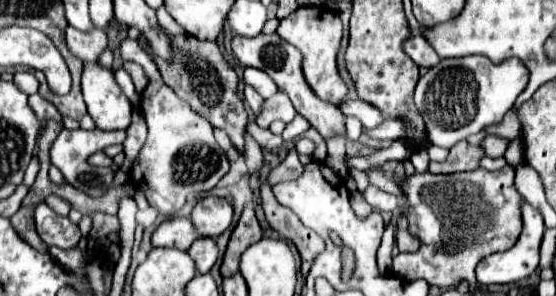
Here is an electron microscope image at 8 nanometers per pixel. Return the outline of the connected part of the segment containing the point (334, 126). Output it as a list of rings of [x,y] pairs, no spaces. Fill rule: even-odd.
[[[260,33],[256,37],[234,35],[232,37],[232,51],[240,59],[242,65],[256,67],[256,69],[262,69],[264,73],[268,73],[272,77],[272,81],[278,85],[278,89],[282,89],[290,97],[294,109],[306,121],[310,121],[310,125],[324,139],[330,139],[334,135],[344,135],[346,137],[346,125],[344,125],[342,111],[338,107],[332,107],[330,103],[324,103],[324,101],[316,99],[316,95],[312,95],[312,89],[308,87],[308,83],[304,83],[304,75],[300,71],[300,51],[296,51],[296,47],[292,47],[290,43],[280,39],[280,35],[264,35],[264,33]]]

